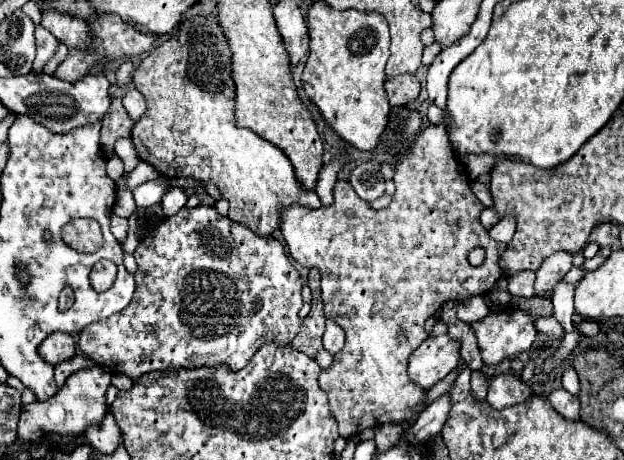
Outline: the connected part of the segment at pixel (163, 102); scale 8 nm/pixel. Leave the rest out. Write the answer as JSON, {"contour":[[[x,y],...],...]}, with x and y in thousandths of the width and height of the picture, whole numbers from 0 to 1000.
{"contour":[[[345,35],[296,39],[284,74],[226,135],[213,178],[236,217],[236,243],[216,265],[210,304],[220,339],[264,387],[341,396],[367,439],[370,478],[399,491],[415,513],[434,513],[447,500],[450,457],[460,443],[514,448],[508,422],[479,400],[454,326],[405,283],[377,274],[370,109],[357,87],[357,70],[351,70]]]}

